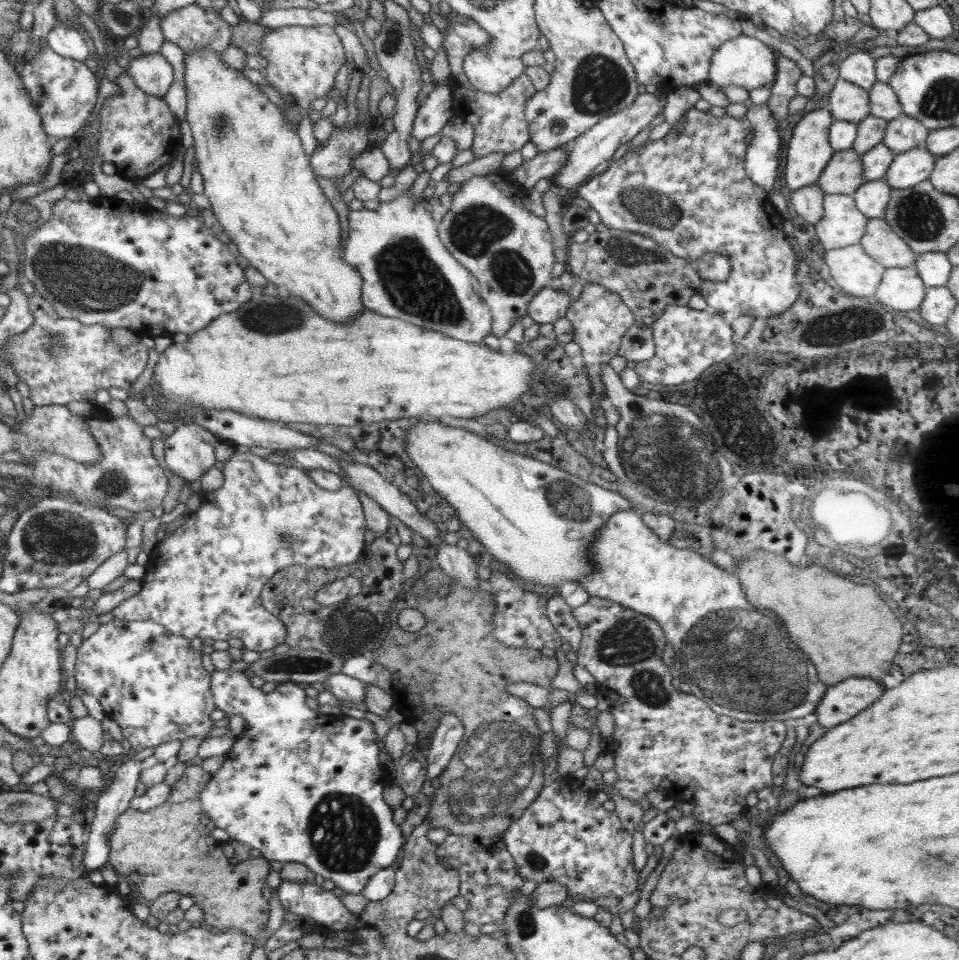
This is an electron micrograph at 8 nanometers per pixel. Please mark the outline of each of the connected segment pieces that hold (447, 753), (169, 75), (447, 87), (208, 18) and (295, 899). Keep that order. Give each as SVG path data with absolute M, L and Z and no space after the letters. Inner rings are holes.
M444 714L432 735L432 741L425 752L427 758L427 779L435 780L448 766L449 760L459 750L459 742L464 738L464 726L454 714Z
M143 52L138 58L132 58L126 71L140 90L154 97L164 98L174 80L172 65L161 53Z
M447 80L446 84L436 85L436 88L419 105L410 137L422 141L438 134L454 116L452 108L452 89L450 80Z
M196 3L172 10L161 18L160 28L169 42L174 42L184 52L212 49L216 52L226 50L231 44L231 26L220 17L220 11L200 8Z
M281 878L277 894L283 908L294 914L313 918L326 931L344 931L351 912L344 907L340 897L316 883L298 884Z

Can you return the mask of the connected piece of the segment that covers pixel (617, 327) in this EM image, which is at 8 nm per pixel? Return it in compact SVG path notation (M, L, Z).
M583 282L583 289L576 302L572 302L565 316L573 326L573 341L580 345L582 356L584 358L584 368L587 370L587 376L592 382L592 416L594 416L594 426L599 426L605 430L607 424L603 407L599 407L599 400L605 392L605 386L601 381L602 365L609 363L611 358L617 356L617 350L620 346L624 333L632 326L636 318L634 314L624 305L624 300L615 292L610 292L601 284L595 282Z

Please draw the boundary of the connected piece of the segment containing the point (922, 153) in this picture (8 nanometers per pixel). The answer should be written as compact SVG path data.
M925 146L898 153L882 180L892 189L904 189L929 180L936 168L935 155Z

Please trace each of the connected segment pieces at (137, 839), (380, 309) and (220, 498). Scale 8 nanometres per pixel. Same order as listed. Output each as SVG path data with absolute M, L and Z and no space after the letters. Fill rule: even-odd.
M200 765L187 766L182 777L172 786L172 793L166 803L146 812L128 807L123 814L117 816L108 839L108 867L113 868L122 877L138 872L139 879L133 884L133 888L136 895L149 905L166 892L189 894L193 898L193 904L204 912L203 925L207 928L215 932L234 929L246 933L252 939L259 938L262 936L262 929L267 928L270 914L270 905L262 897L262 886L271 868L270 861L264 857L250 856L233 865L222 851L222 842L208 835L217 826L205 815L198 797L210 781L211 775Z
M410 191L388 202L380 201L376 211L363 209L348 212L348 226L350 232L343 259L355 266L363 278L361 297L366 309L380 316L408 320L420 328L444 332L446 336L474 344L480 344L491 333L492 316L479 295L479 280L444 248L433 217L416 204Z
M238 448L234 455L224 461L224 483L222 487L212 493L202 494L202 503L199 508L189 513L184 524L176 528L172 534L167 534L159 541L159 543L151 550L149 562L145 566L145 575L142 578L142 588L138 594L127 598L111 610L117 619L136 621L151 620L152 622L161 624L172 634L183 636L187 639L212 638L212 640L230 640L231 638L239 638L243 642L244 649L255 650L262 653L264 650L273 650L278 645L285 642L287 630L285 624L271 612L268 612L261 603L261 590L266 581L275 575L275 572L289 567L290 565L302 565L307 569L316 567L338 568L340 565L350 565L355 563L361 552L365 549L366 531L368 530L365 523L365 514L363 513L362 503L358 493L348 484L342 485L338 490L324 490L320 488L303 469L300 469L294 463L286 463L282 460L273 460L269 458L261 458L256 454L251 454L247 449Z

